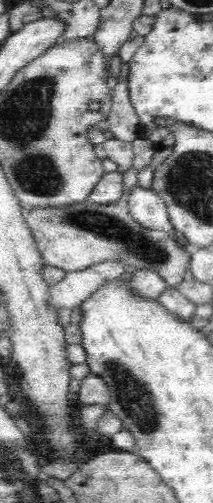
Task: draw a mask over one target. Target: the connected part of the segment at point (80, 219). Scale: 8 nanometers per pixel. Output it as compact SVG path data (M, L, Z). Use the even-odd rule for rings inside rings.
M126 193L124 197L120 197L111 205L100 206L88 200L86 203L76 203L70 207L46 207L46 209L32 209L32 211L22 208L22 216L38 246L38 252L42 254L44 265L62 269L65 273L82 271L88 266L104 263L104 261L118 261L124 265L132 265L136 269L150 268L164 278L168 288L172 288L181 283L184 274L189 270L193 249L179 243L173 237L176 233L141 227L129 215L128 207L126 207Z

